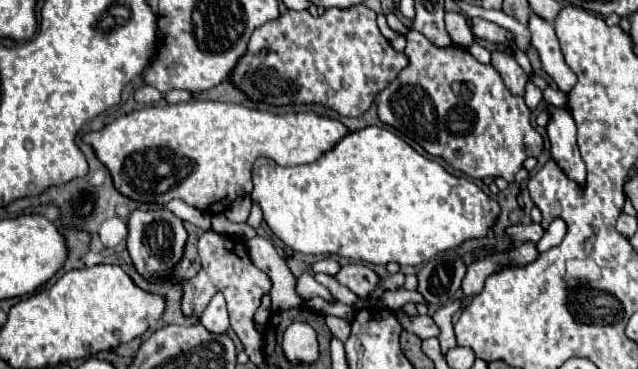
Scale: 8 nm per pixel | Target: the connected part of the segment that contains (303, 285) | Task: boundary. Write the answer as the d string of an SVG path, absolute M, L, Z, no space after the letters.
M305 273L297 278L297 292L299 295L307 300L313 296L321 296L321 298L327 298L327 300L333 300L329 290L323 288L319 282L315 282L315 278L311 276L311 273Z

